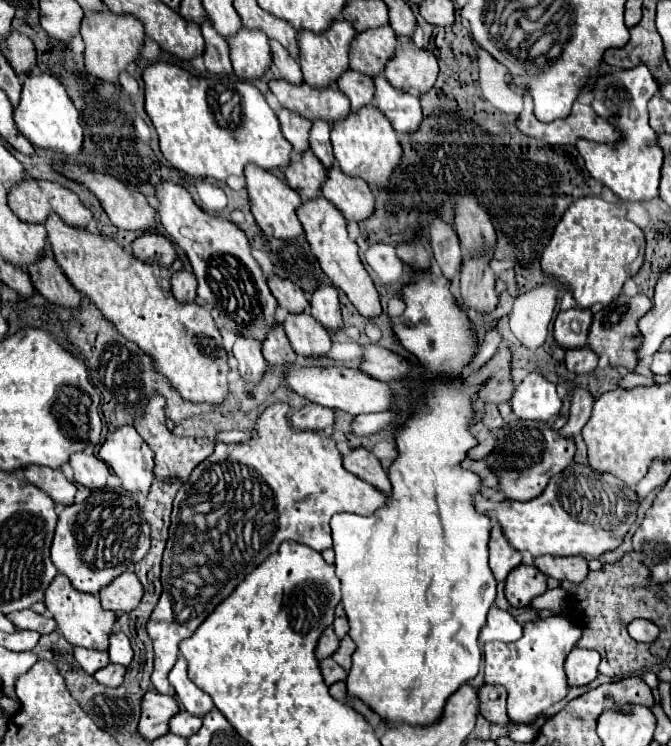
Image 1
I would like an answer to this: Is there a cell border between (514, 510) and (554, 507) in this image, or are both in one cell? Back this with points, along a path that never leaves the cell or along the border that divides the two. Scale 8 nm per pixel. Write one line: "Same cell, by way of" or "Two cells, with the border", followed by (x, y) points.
Same cell, by way of (560, 513)

